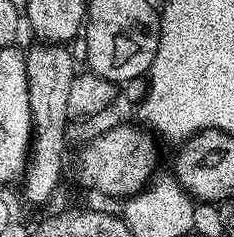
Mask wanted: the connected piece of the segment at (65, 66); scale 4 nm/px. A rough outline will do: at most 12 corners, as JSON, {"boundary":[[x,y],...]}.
{"boundary":[[64,44],[26,50],[32,144],[25,203],[52,198],[64,170],[78,67]]}

